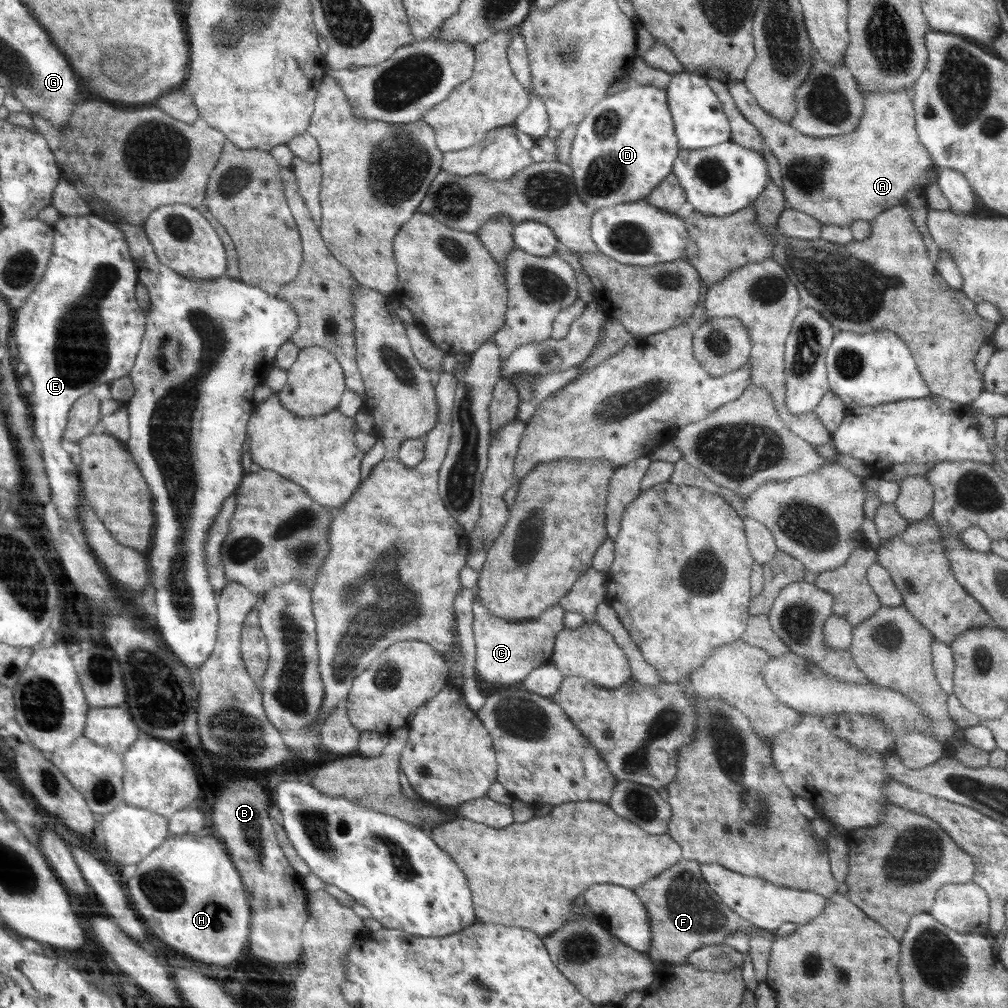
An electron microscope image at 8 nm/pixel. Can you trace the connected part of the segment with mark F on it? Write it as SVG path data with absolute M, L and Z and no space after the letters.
M682 858L633 891L645 906L651 924L653 939L646 953L658 966L684 964L691 952L706 945L722 944L729 935L738 932L749 940L748 953L756 980L765 982L773 943L771 931L753 925L726 906L703 879L698 861Z

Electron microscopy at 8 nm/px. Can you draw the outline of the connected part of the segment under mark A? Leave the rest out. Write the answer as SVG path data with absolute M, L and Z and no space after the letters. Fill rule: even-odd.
M742 81L730 82L728 89L738 110L758 130L770 152L778 159L783 196L790 209L806 213L824 224L849 227L854 221L874 220L875 216L886 209L900 205L902 197L915 184L920 188L927 188L931 184L928 181L928 171L935 166L930 153L917 136L915 110L906 90L882 92L881 95L865 94L862 120L854 132L844 136L818 138L805 136L791 125L770 116L758 106Z

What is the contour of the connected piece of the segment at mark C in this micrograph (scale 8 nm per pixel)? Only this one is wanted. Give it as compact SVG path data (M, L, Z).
M475 596L474 604L472 604L472 614L474 615L472 628L476 646L475 671L477 672L478 678L488 681L489 683L512 685L526 680L534 668L549 664L557 634L561 630L564 630L565 627L565 613L566 611L558 604L542 612L542 616L539 618L534 618L534 620L530 621L516 621L511 623L510 621L502 620L502 618L494 616L494 614L490 614L490 610L482 604L482 600L480 600L478 596Z

